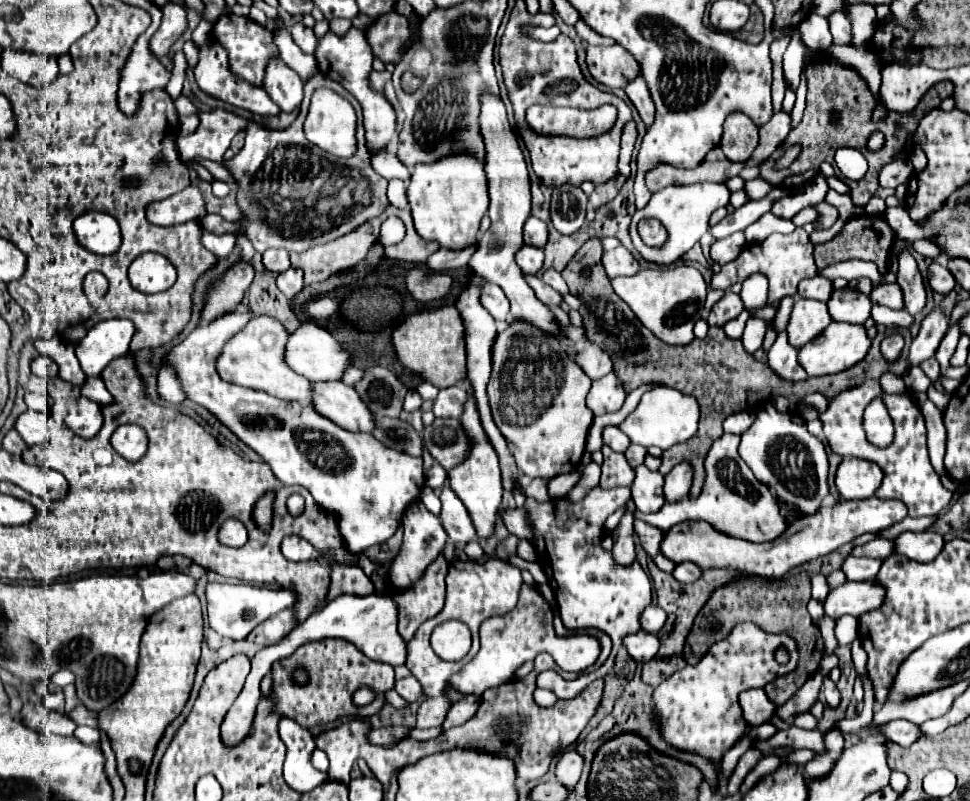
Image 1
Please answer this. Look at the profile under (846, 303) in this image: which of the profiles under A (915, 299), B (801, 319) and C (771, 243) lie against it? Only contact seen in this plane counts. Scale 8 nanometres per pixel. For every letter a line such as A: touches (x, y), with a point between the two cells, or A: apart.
A: apart
B: touches (829, 311)
C: apart

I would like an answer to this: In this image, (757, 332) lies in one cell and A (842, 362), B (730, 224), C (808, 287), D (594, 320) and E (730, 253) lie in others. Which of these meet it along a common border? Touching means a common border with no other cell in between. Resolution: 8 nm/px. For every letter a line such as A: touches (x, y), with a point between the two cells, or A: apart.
A: apart
B: apart
C: apart
D: touches (745, 347)
E: apart

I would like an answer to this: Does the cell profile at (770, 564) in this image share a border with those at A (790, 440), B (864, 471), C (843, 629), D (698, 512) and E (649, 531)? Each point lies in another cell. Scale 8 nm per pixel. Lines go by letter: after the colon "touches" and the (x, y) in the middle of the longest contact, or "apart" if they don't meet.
A: touches (811, 514)
B: touches (858, 499)
C: apart
D: touches (728, 534)
E: touches (661, 541)

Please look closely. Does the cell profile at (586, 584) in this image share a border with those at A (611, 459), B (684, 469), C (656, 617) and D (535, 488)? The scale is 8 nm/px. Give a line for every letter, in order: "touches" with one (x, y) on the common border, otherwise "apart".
A: touches (613, 487)
B: apart
C: touches (640, 615)
D: touches (537, 499)

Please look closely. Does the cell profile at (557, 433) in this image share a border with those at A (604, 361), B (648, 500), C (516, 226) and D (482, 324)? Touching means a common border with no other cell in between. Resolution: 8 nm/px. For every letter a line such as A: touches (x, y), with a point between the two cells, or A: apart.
A: touches (582, 369)
B: apart
C: touches (538, 329)
D: touches (488, 394)

